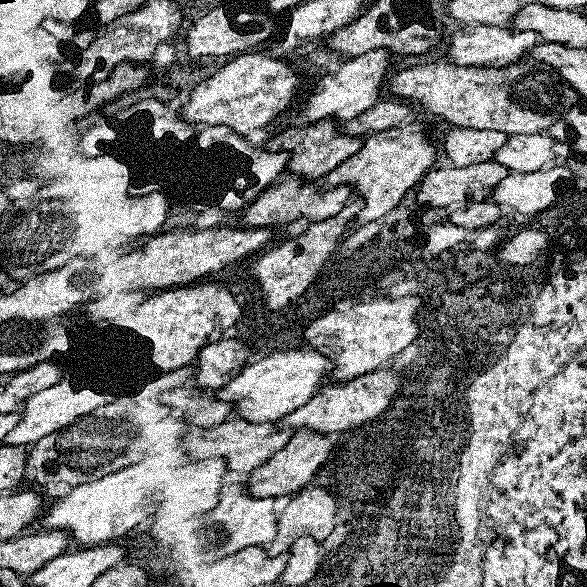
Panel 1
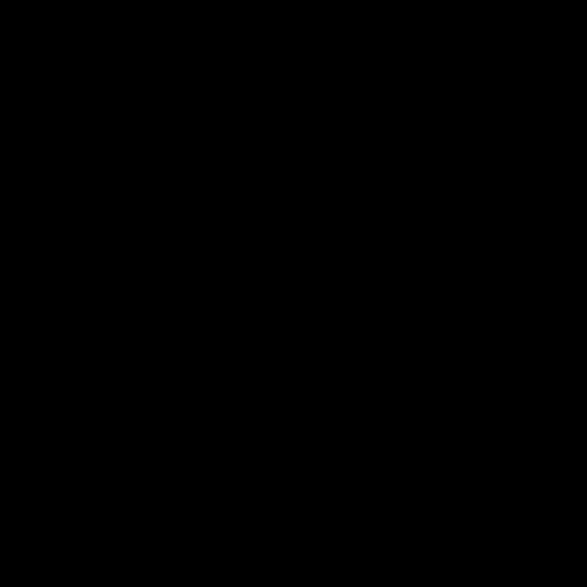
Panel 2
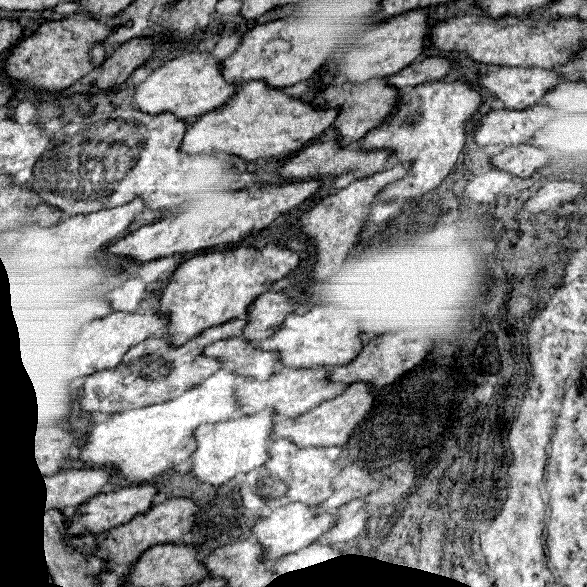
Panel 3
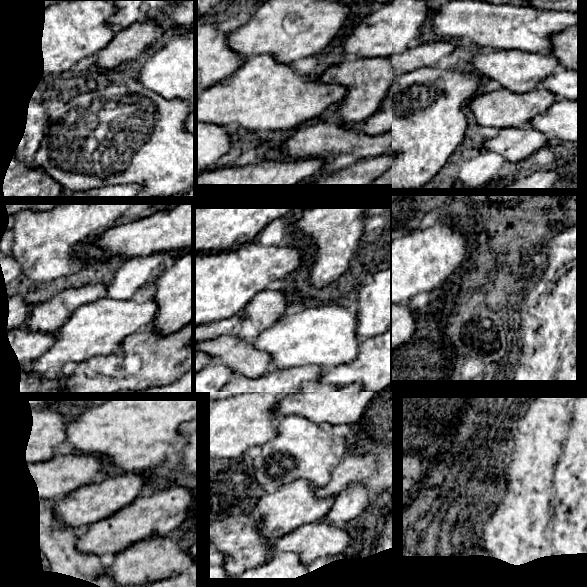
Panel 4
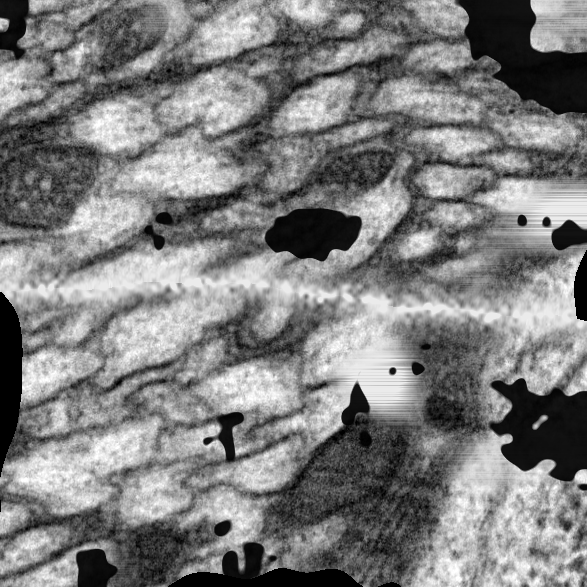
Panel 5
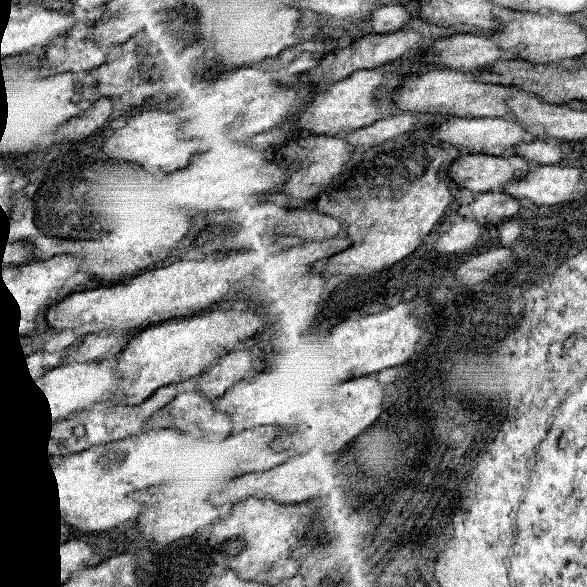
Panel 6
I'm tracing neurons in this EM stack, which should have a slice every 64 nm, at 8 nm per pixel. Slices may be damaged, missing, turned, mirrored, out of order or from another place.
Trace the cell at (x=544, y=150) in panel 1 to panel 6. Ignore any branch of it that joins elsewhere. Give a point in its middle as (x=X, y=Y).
(x=538, y=153)

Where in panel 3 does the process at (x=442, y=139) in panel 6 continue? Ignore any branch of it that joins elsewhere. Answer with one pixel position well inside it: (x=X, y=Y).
(x=520, y=88)

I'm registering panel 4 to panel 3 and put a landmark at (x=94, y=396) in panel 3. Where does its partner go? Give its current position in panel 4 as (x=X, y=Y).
(x=97, y=378)

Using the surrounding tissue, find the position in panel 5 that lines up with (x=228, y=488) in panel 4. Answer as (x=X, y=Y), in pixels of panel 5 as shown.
(x=160, y=553)

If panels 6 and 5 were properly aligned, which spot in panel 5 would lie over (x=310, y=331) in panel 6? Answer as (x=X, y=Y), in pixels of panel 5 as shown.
(x=283, y=335)

